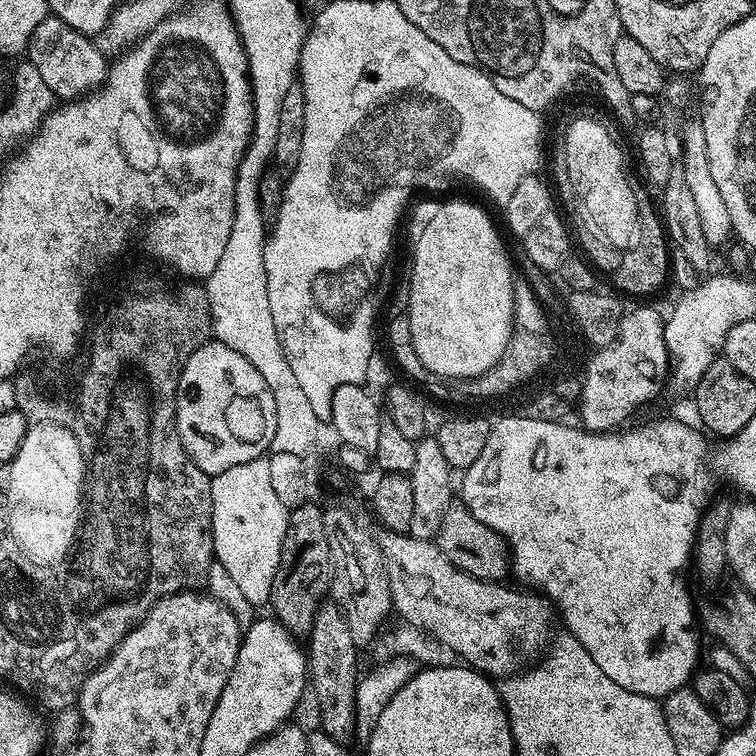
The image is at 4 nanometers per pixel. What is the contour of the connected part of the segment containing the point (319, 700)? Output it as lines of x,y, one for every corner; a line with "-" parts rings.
331,602
321,603
318,614
314,618
314,626
306,638
306,659
308,661
308,678
310,681
310,692
316,695
316,704
320,707
319,727
330,738
341,742
348,742
356,732
356,655
358,649
354,638
350,638
350,626
346,626
346,618
342,610

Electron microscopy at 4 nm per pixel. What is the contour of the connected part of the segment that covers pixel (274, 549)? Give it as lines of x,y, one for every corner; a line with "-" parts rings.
268,458
243,462
242,466
230,466
230,470
212,477
212,532
215,563
226,566
226,574
234,580
242,598
253,606
268,604
270,586
274,586
274,574
280,565
282,538
286,538
286,526
290,509
282,505
274,494
270,482
270,462

